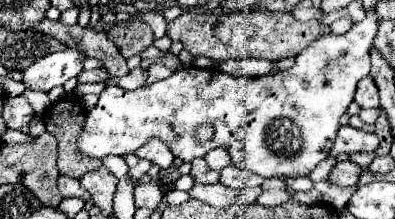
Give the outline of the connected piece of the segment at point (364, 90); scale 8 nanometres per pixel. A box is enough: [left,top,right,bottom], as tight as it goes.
[355,76,379,108]

